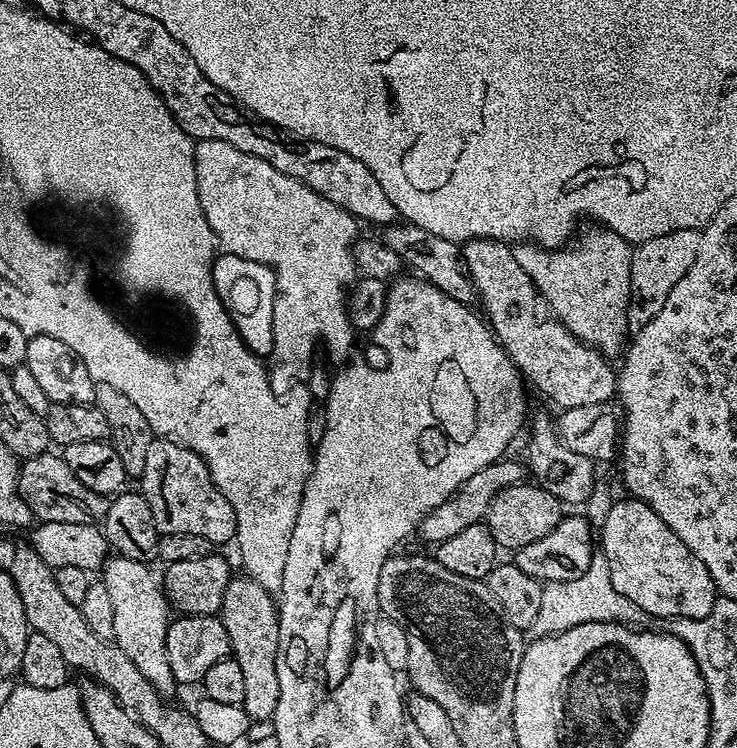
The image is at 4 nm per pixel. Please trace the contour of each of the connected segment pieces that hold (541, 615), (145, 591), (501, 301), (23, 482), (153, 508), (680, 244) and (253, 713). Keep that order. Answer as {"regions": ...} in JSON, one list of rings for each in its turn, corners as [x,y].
{"regions":[[[[603,554],[593,555],[588,569],[578,578],[569,580],[553,580],[544,584],[542,606],[534,622],[526,629],[529,641],[541,640],[544,636],[553,636],[562,630],[570,630],[574,626],[582,626],[582,622],[606,622],[614,620],[617,624],[644,626],[650,617],[634,602],[622,598],[618,590],[614,590],[614,582],[610,582],[610,570]]],[[[116,554],[105,563],[102,579],[106,590],[110,593],[112,609],[114,609],[114,643],[116,647],[138,666],[142,678],[154,686],[161,694],[177,691],[174,670],[170,670],[170,658],[166,658],[166,634],[170,623],[170,605],[164,595],[162,580],[151,572],[149,565],[143,560],[126,558]]],[[[470,240],[463,245],[462,255],[488,327],[531,387],[533,384],[560,410],[607,404],[616,396],[618,372],[614,364],[612,368],[613,361],[592,345],[582,343],[552,315],[552,307],[542,298],[530,274],[518,266],[515,251],[505,241]]],[[[49,450],[40,456],[27,457],[21,463],[20,474],[16,477],[16,485],[20,496],[30,506],[33,517],[45,525],[50,522],[78,522],[79,524],[96,524],[103,521],[108,512],[109,497],[90,490],[90,486],[82,486],[78,478],[74,478],[74,470],[66,466],[63,455]]],[[[153,438],[150,450],[146,450],[146,466],[138,477],[139,491],[146,498],[150,506],[150,514],[154,514],[154,526],[161,536],[166,534],[199,534],[206,538],[213,546],[220,546],[235,541],[236,519],[230,502],[216,489],[210,470],[206,462],[192,448],[183,448],[172,440]]],[[[679,228],[670,234],[648,239],[639,245],[632,255],[631,262],[631,302],[627,308],[628,326],[631,331],[640,331],[642,326],[651,322],[654,315],[662,310],[666,297],[675,283],[690,270],[691,263],[698,256],[701,246],[701,231],[695,228]]],[[[233,577],[223,595],[220,617],[230,638],[231,655],[245,676],[242,709],[252,722],[269,721],[277,708],[279,685],[277,674],[279,609],[273,595],[258,586],[251,577]]]]}

